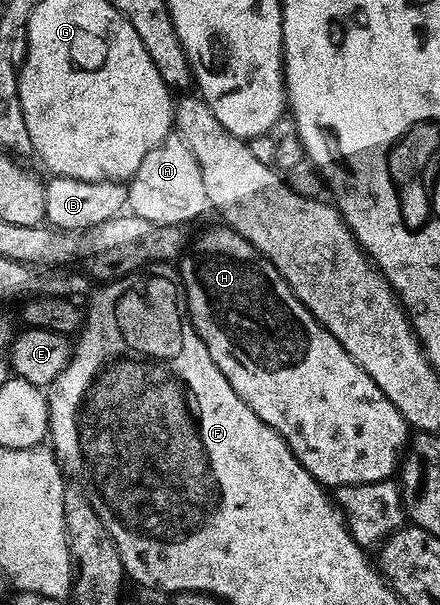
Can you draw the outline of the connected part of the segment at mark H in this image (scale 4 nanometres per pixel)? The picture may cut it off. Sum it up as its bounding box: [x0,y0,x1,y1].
[178,224,410,488]

